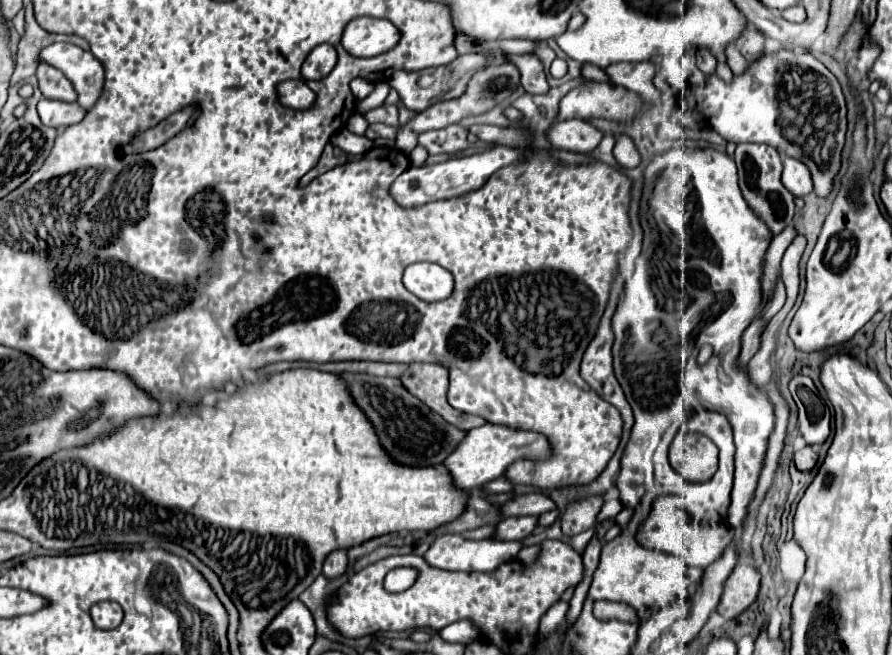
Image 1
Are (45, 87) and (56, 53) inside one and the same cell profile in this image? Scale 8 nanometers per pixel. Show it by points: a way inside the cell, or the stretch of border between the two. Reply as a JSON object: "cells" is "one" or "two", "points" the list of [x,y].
{"cells":"two","points":[[39,62],[46,62],[47,65],[58,68],[58,70],[61,70],[66,75],[66,78],[72,82],[74,90],[77,92],[77,101]]}

